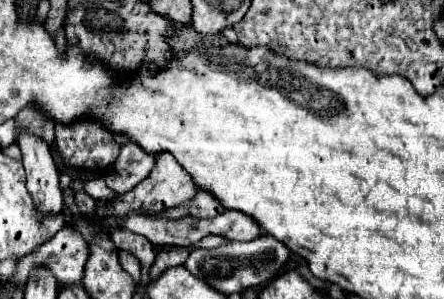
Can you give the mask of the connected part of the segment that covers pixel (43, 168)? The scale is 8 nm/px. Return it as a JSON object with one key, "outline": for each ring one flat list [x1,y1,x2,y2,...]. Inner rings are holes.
{"outline":[[18,134,18,146,22,150,22,164,26,170,26,188,32,196,34,208,42,216,58,216,62,212,62,190,58,170,50,152,50,146,34,134]]}

